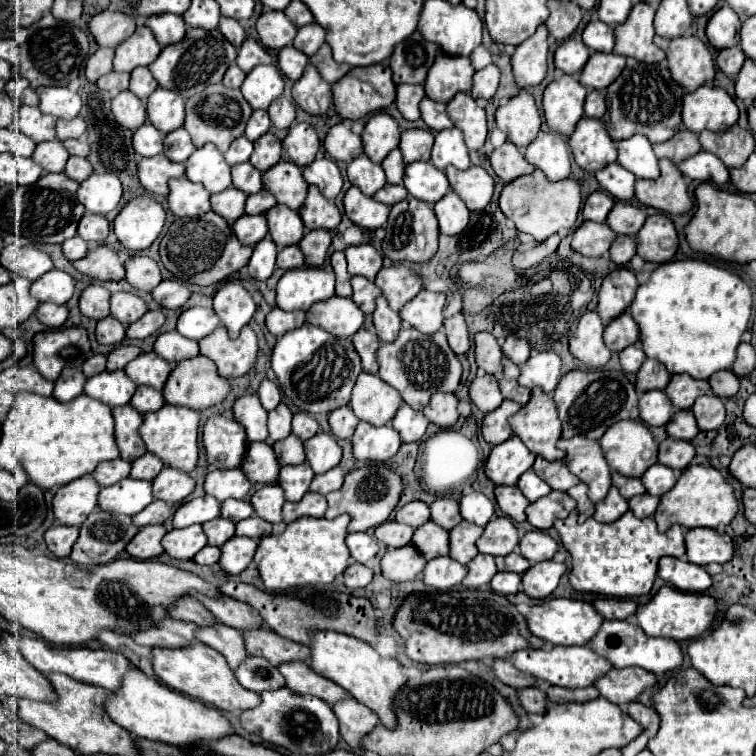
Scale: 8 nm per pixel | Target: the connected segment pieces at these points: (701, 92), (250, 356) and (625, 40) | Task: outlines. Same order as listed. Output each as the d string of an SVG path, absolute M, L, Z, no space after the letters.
M703 84L683 98L683 124L687 130L721 132L731 128L737 118L739 108L723 88Z
M219 326L211 336L199 340L201 354L215 360L217 370L225 378L235 378L247 374L257 358L257 336L245 326L237 340L227 336L227 328Z
M637 2L629 18L615 28L615 48L613 52L621 56L633 56L639 62L661 62L659 48L653 44L655 8L645 2Z

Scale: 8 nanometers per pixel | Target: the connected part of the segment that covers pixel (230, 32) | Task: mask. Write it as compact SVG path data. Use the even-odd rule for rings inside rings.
M221 18L219 30L223 32L223 36L225 36L235 48L239 48L239 46L243 44L243 40L245 40L245 30L243 30L243 26L241 26L237 20L233 20L233 18Z

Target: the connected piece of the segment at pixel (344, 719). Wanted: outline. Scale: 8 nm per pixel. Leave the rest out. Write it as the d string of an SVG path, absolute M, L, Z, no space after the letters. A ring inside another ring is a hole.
M351 696L335 702L331 708L341 726L341 738L353 748L359 748L361 738L379 724L379 718L367 710L367 706L355 702Z

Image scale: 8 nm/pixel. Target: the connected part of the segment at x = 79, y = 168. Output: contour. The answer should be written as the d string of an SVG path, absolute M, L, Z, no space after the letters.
M69 156L69 160L67 160L67 166L65 166L65 174L69 176L69 178L73 178L75 182L83 182L85 178L89 178L89 174L93 172L93 168L91 168L91 164L89 164L89 160L87 158L79 158L79 156Z

